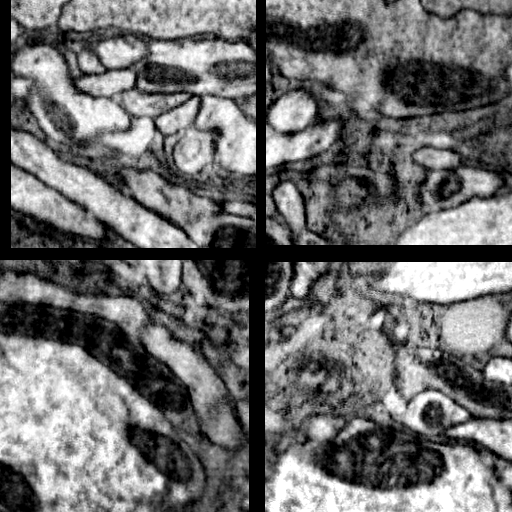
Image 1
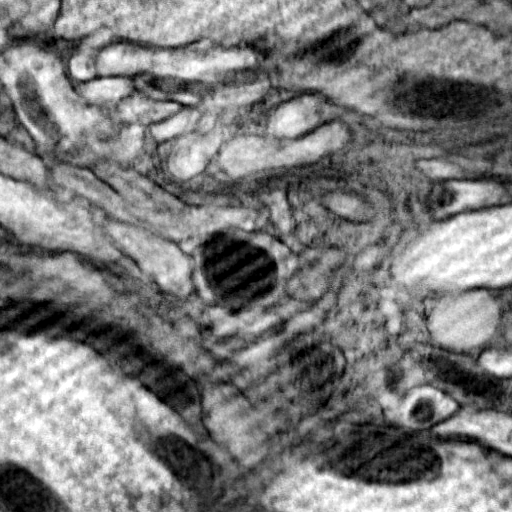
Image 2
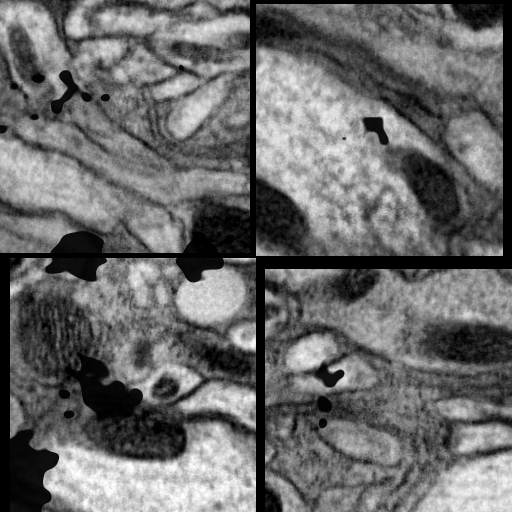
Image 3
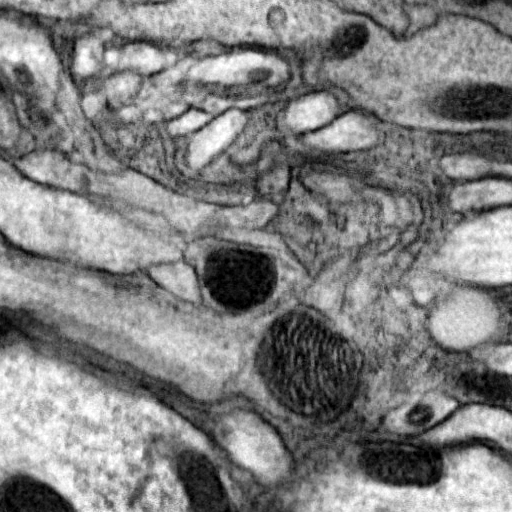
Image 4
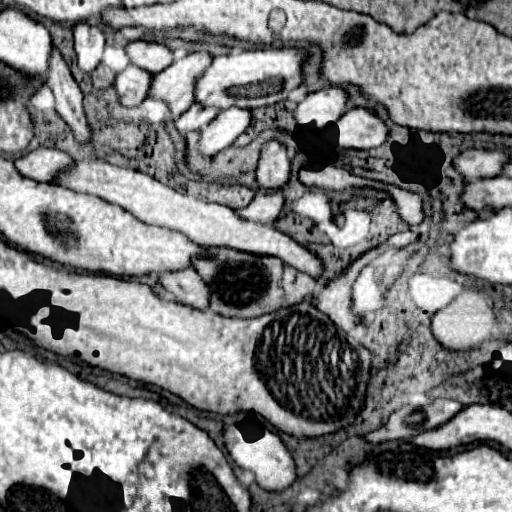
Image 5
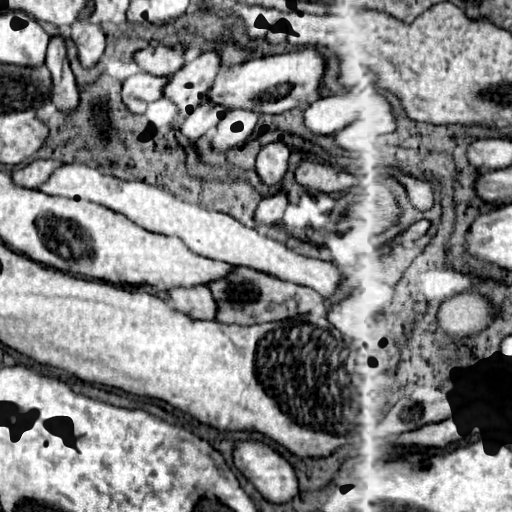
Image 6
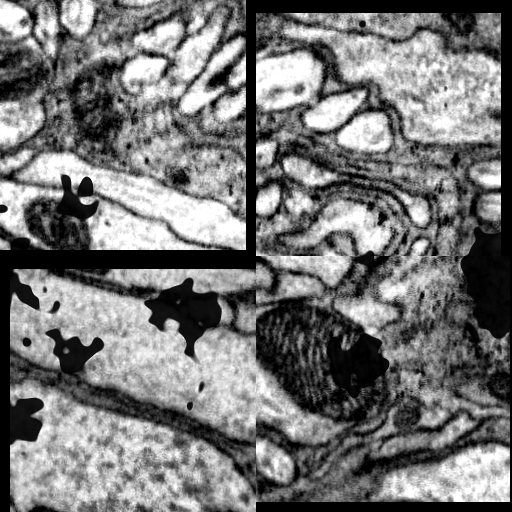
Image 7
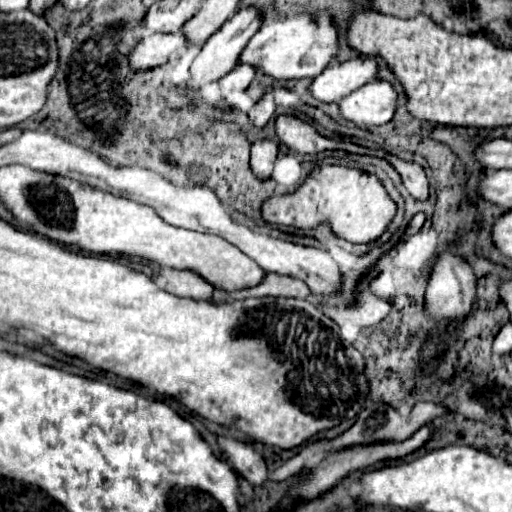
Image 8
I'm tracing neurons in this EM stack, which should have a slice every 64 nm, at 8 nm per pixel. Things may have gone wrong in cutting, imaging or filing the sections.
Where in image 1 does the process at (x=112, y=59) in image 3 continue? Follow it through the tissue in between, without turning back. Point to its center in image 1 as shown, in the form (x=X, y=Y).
(x=111, y=83)

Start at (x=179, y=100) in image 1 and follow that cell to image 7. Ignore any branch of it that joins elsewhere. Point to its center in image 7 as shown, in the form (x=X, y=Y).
(x=195, y=51)

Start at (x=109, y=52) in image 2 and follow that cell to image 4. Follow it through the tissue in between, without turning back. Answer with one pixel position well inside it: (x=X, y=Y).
(x=141, y=57)

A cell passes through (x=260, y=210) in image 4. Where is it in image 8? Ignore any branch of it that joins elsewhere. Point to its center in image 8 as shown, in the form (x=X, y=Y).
(x=264, y=152)

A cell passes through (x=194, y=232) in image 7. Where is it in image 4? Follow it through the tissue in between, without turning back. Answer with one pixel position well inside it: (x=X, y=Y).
(x=189, y=216)

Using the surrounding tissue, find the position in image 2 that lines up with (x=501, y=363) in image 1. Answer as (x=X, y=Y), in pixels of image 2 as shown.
(x=492, y=357)

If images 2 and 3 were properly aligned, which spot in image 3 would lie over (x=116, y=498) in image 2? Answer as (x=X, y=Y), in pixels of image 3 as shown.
(x=352, y=209)

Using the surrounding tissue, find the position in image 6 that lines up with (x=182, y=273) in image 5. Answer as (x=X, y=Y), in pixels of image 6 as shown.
(x=182, y=282)

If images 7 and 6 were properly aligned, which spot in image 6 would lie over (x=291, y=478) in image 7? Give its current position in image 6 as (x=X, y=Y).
(x=293, y=498)

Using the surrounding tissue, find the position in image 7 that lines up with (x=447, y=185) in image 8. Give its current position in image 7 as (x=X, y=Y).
(x=455, y=206)

